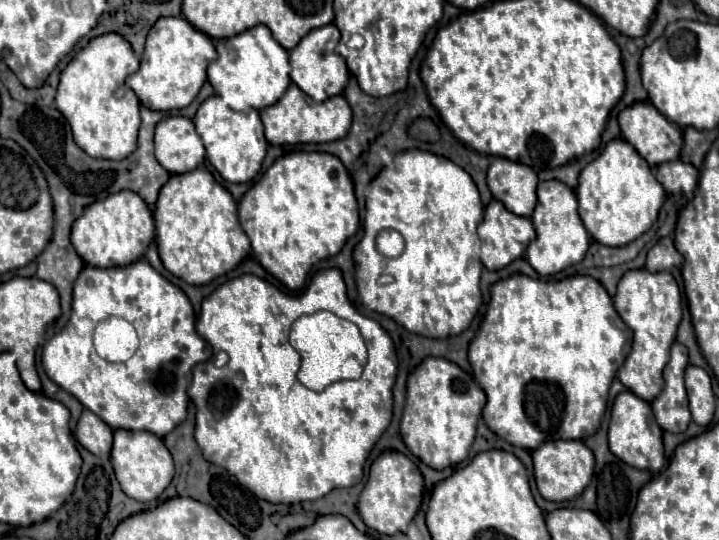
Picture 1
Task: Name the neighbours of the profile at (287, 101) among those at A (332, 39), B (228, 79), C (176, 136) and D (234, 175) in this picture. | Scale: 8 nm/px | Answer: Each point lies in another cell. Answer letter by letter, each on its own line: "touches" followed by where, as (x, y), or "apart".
A: touches (311, 96)
B: touches (277, 99)
C: apart
D: touches (263, 128)

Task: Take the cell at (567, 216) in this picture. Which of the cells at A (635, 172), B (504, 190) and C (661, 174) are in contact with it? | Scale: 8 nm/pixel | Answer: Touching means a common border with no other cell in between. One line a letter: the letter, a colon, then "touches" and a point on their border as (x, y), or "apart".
A: touches (580, 216)
B: touches (536, 199)
C: apart

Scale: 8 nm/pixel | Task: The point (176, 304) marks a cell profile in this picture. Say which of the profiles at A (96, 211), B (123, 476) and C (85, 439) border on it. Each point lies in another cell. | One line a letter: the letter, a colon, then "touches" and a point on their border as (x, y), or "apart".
A: touches (113, 266)
B: touches (139, 429)
C: touches (99, 417)

